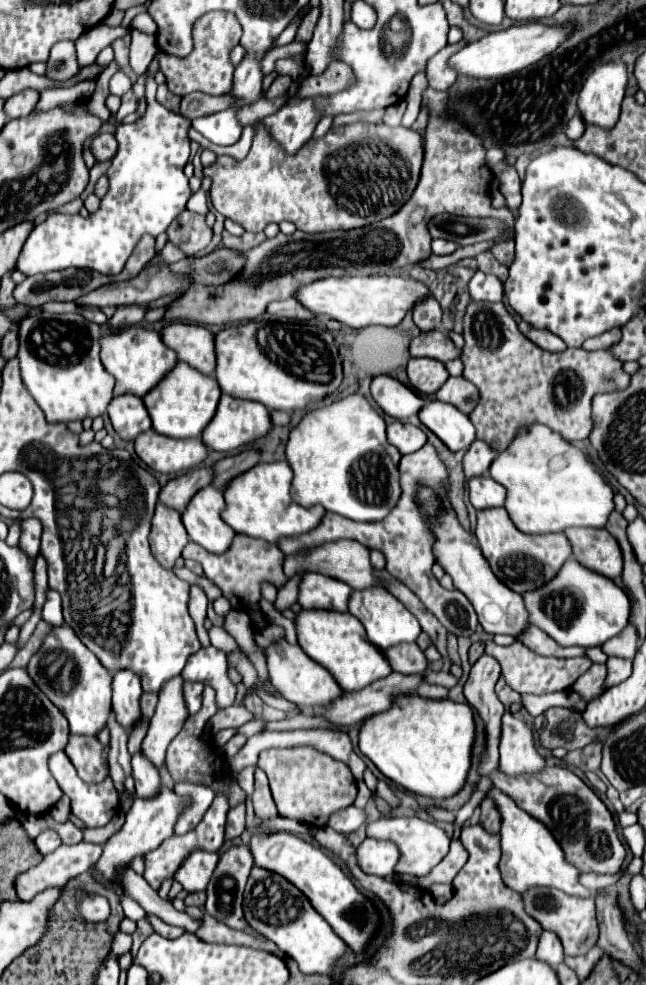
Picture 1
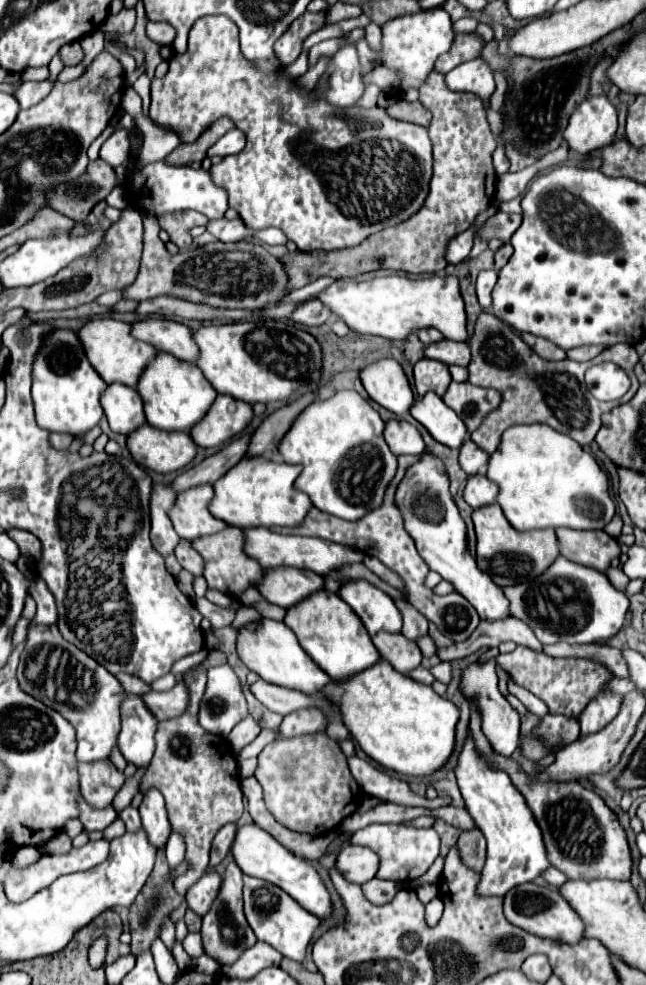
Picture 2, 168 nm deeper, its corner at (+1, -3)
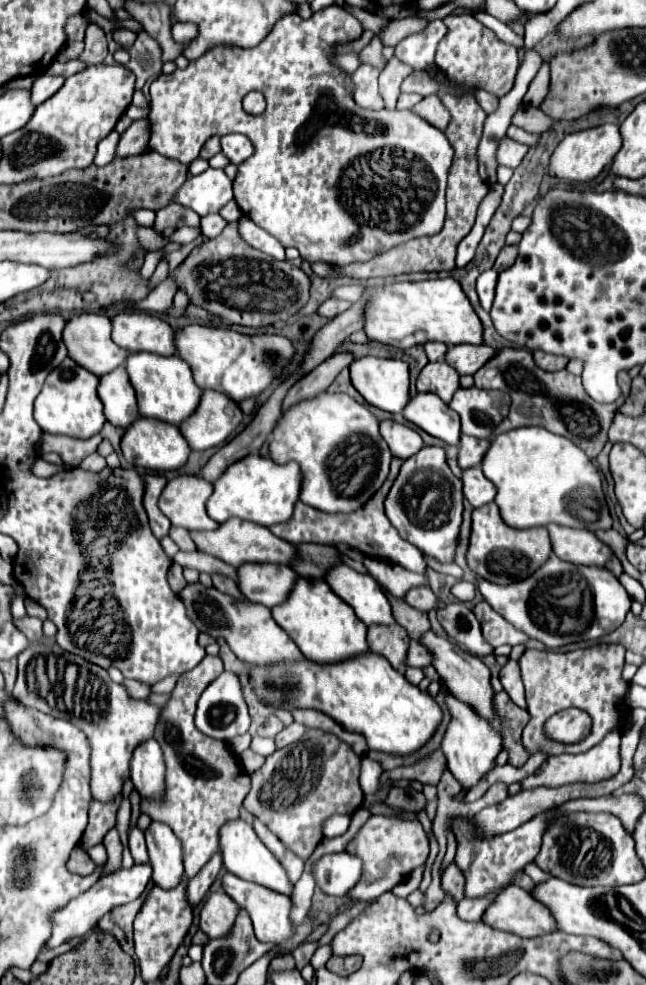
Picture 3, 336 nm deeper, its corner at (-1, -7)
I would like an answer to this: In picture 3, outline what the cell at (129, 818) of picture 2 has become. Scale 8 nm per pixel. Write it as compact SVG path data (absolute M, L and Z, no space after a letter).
M136 827L128 835L128 847L134 857L134 863L148 863L148 853L146 853L146 843L144 843L144 833Z

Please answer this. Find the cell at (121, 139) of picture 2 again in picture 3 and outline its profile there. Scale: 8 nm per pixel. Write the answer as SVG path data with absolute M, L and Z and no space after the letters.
M150 119L134 121L128 127L128 131L120 137L116 157L130 157L130 155L142 153L148 147L150 135L152 135L152 123L150 123Z

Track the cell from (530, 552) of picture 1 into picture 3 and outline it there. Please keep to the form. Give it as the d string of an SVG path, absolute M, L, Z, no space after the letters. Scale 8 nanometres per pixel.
M488 503L472 511L472 531L470 545L466 551L466 563L478 577L500 585L516 583L520 579L530 577L550 555L552 545L546 527L512 529L502 521L496 503Z

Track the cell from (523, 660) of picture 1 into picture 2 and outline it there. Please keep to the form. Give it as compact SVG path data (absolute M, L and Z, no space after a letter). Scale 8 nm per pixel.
M516 647L512 653L506 655L500 653L496 657L496 665L502 667L516 685L540 697L550 707L550 713L564 713L570 717L578 717L582 709L598 695L606 679L610 679L612 675L604 665L592 659L554 659L546 653L538 653L528 647Z

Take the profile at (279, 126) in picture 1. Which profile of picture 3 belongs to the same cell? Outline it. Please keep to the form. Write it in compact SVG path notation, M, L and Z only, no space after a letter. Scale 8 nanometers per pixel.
M360 65L356 73L352 73L354 81L354 101L364 109L384 109L384 101L378 93L378 75L380 71L370 65Z

